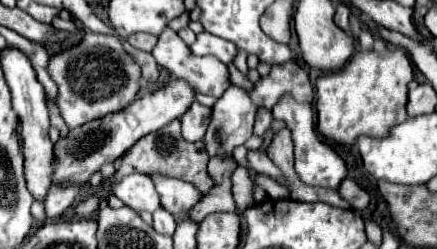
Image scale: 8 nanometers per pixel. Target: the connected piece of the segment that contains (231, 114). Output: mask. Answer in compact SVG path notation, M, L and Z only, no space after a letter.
M232 85L212 107L212 121L204 135L208 155L232 155L234 147L244 145L252 135L256 111L250 95Z

